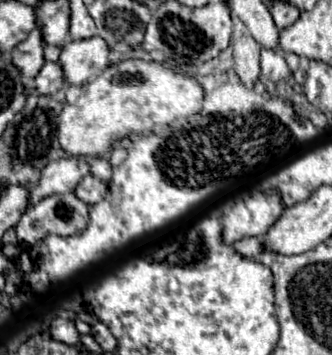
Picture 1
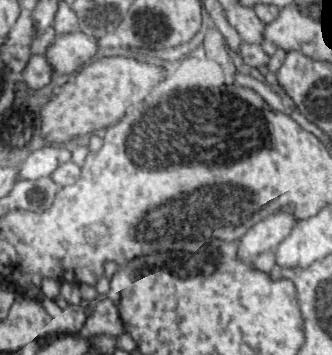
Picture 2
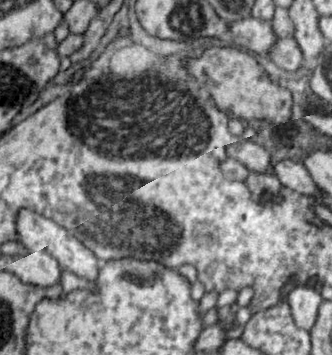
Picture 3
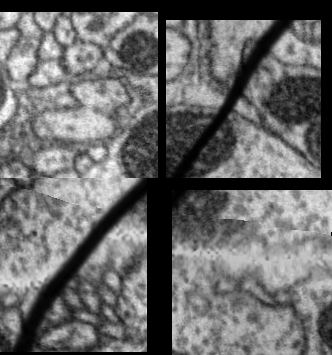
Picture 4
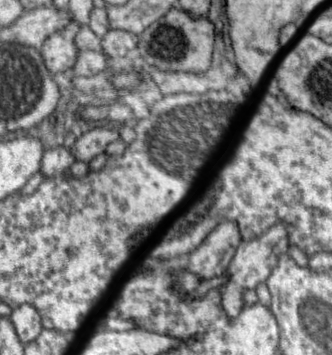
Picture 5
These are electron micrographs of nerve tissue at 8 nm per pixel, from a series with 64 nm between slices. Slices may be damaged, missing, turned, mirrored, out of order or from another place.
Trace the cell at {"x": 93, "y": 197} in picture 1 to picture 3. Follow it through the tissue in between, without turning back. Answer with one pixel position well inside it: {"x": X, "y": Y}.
{"x": 231, "y": 170}

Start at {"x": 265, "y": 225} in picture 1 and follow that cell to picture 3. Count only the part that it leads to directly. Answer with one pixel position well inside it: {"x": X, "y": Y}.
{"x": 72, "y": 256}

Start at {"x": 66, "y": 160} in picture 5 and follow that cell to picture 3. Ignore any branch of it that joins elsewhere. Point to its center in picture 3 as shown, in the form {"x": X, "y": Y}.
{"x": 292, "y": 176}

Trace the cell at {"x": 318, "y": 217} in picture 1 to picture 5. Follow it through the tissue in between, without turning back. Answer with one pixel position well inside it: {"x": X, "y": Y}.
{"x": 253, "y": 264}

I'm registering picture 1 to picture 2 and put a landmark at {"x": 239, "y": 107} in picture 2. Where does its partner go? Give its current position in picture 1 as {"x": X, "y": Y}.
{"x": 269, "y": 126}

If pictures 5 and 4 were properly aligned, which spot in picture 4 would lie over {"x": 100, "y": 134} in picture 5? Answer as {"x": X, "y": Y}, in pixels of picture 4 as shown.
{"x": 73, "y": 147}

